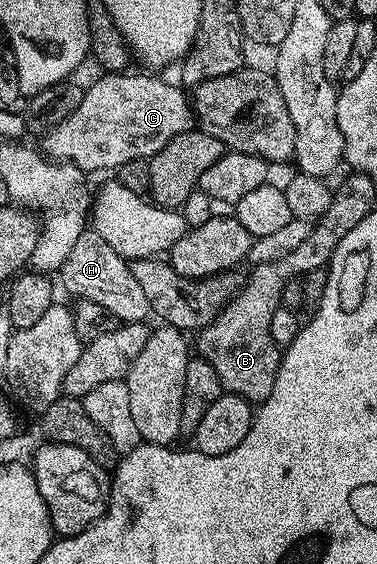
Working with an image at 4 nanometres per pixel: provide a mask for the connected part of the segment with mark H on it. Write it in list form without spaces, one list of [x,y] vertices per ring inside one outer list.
[[[92,228],[85,229],[84,234],[78,236],[78,244],[70,248],[70,256],[66,256],[58,277],[70,293],[76,294],[77,299],[85,298],[94,300],[94,304],[102,304],[102,308],[106,308],[106,312],[110,312],[121,323],[144,322],[149,317],[146,292],[142,292],[138,280],[134,280],[131,265]]]

